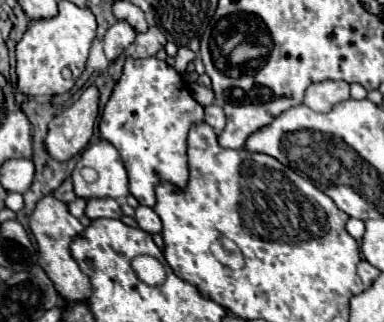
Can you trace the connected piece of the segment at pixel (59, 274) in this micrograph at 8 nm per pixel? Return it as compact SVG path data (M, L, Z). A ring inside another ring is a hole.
M49 195L49 197L43 197L41 201L37 201L37 207L35 207L33 215L29 217L29 227L31 227L31 233L35 235L35 241L37 241L37 247L39 247L39 259L37 259L37 263L43 267L43 271L47 273L47 277L53 281L57 293L67 303L71 303L71 305L87 301L91 297L91 283L79 271L79 265L69 255L69 243L71 243L71 239L77 237L85 229L79 223L79 219L75 219L67 211L67 205L63 201L59 201L53 195Z

